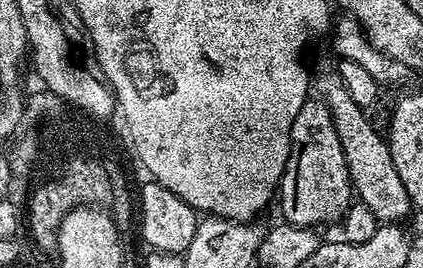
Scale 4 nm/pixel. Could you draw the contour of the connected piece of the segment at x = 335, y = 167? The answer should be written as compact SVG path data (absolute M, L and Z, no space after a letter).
M309 97L298 109L298 117L294 117L294 125L290 125L290 153L286 161L284 176L280 178L278 203L283 222L292 223L295 227L315 228L316 223L339 224L346 209L354 202L352 181L348 177L346 153L342 153L342 141L338 141L338 129L334 129L334 121L330 109L321 99Z

